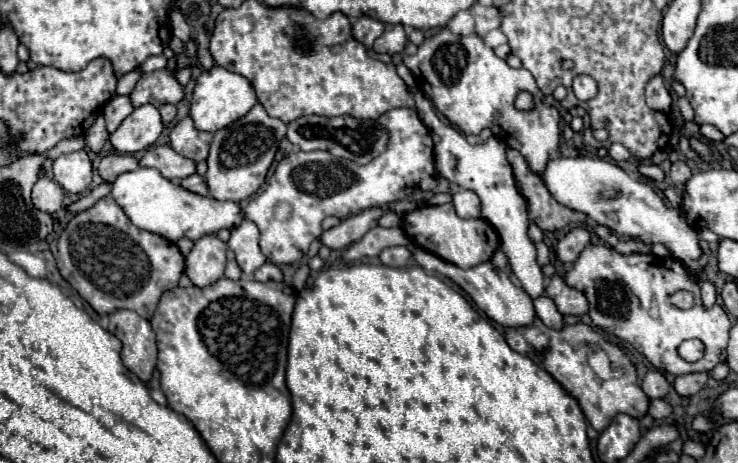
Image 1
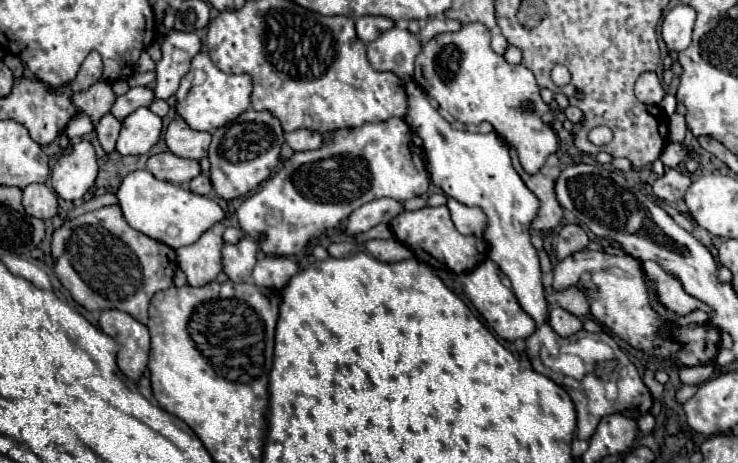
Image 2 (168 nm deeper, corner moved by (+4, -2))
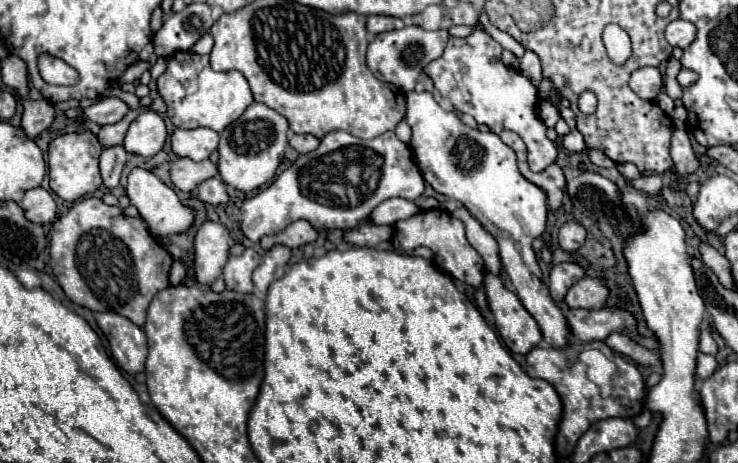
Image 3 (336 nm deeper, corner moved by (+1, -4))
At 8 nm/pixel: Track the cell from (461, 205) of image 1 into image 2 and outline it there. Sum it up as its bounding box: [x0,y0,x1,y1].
[448,198,486,236]

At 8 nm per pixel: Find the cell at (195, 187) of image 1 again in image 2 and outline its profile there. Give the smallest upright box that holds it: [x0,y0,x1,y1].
[188,174,212,196]

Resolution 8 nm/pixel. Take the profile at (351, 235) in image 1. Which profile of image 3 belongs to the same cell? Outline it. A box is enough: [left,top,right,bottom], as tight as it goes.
[371,198,419,226]

